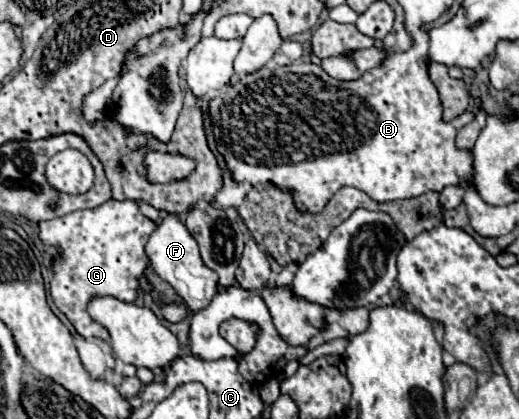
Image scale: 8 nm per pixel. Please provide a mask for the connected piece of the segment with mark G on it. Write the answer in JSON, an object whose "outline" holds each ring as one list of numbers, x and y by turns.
{"outline":[[110,200,92,210,76,210,66,216,60,216,60,218,40,222,40,240,44,244,60,248,60,256,54,258,54,276,50,282,50,296,54,300,56,308,74,324,78,334,82,334,84,338,96,336,96,338,108,340,108,332,88,316,86,304,90,298,96,298,96,296,114,296,124,302,136,300,138,276,144,274,146,266,150,264,148,256,144,254,144,246,146,246,150,234,154,232,154,228,156,228,156,224,150,218,140,214,136,200,122,200,122,202]]}

